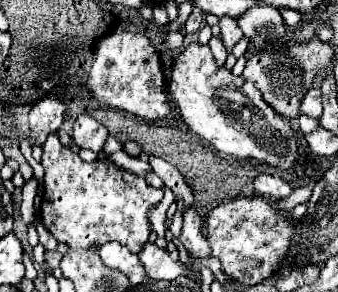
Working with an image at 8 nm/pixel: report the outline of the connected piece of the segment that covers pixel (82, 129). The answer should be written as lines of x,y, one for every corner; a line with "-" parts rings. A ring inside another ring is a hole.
82,114
82,116
78,116
78,120
74,124
72,138
80,148
100,152
104,142
106,142
106,138
108,138
108,130
98,120
94,120
92,116

